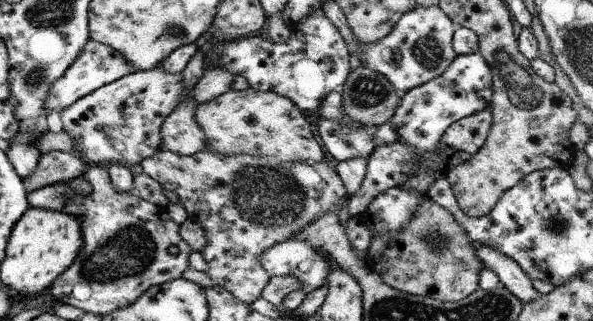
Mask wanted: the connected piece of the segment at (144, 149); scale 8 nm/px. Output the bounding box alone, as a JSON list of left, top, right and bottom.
[59,67,183,170]

